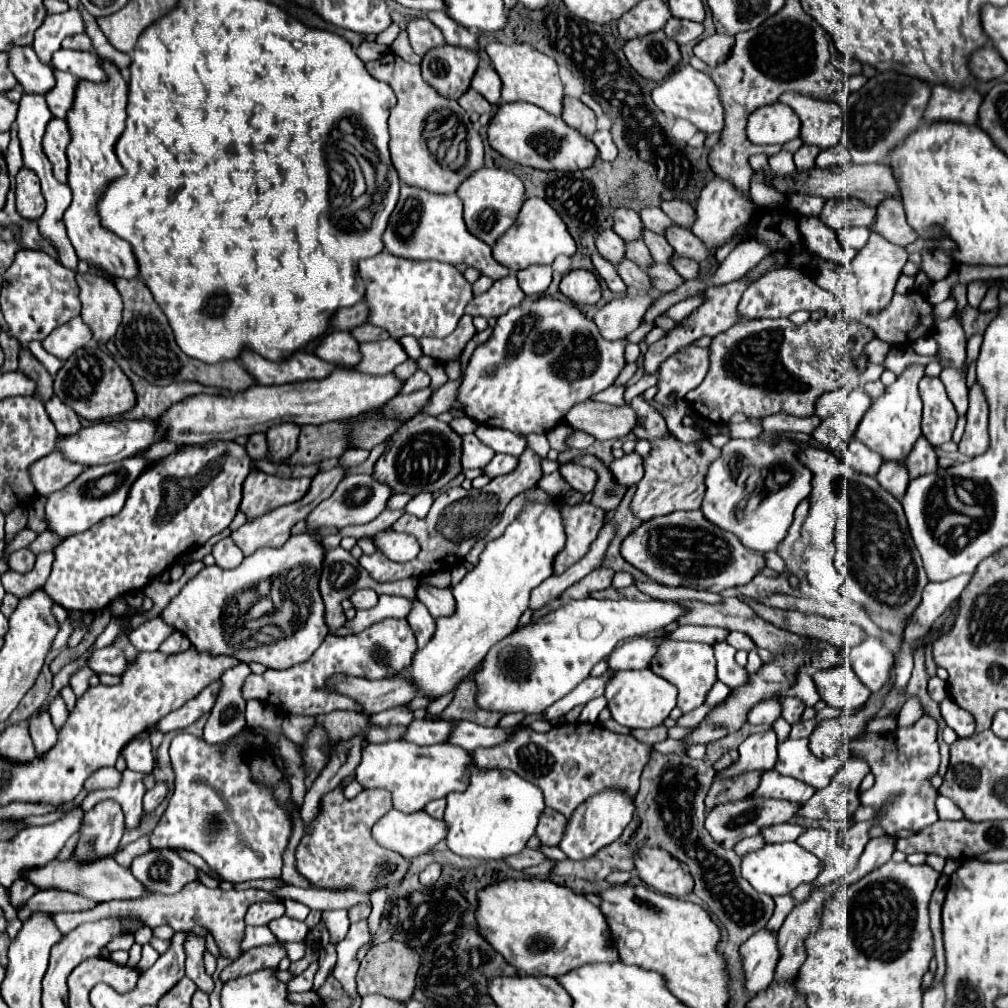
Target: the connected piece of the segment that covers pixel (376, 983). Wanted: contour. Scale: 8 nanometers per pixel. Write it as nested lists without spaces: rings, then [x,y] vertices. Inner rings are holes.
[[[385,941],[371,947],[365,953],[357,971],[357,991],[361,997],[369,993],[379,993],[393,1001],[407,1003],[415,987],[415,975],[417,975],[417,955],[413,955],[413,951],[409,951],[409,947],[405,947],[403,943]]]

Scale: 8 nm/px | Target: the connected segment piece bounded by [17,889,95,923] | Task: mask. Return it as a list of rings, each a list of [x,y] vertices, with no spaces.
[[[43,889],[37,891],[29,901],[25,901],[21,907],[17,907],[19,919],[25,923],[33,911],[45,911],[45,913],[59,913],[59,911],[85,911],[95,907],[95,903],[91,899],[85,899],[81,895],[69,893],[69,891],[51,891],[51,889]]]

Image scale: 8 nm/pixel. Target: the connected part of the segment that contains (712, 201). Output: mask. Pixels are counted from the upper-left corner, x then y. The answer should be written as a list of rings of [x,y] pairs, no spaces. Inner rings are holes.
[[[713,179],[711,183],[705,185],[705,189],[701,191],[699,203],[695,207],[695,221],[689,227],[691,233],[695,233],[703,245],[707,247],[709,255],[715,257],[717,249],[725,243],[731,241],[733,233],[753,215],[753,203],[747,201],[739,191],[733,191],[733,187],[729,187],[729,183],[721,181],[721,179]]]

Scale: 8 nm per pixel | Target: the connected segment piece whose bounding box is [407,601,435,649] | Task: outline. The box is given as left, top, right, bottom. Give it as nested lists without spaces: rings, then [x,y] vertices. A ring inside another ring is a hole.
[[[419,601],[413,605],[413,611],[409,613],[407,619],[409,619],[409,625],[415,631],[417,647],[423,649],[431,641],[431,637],[435,633],[435,619],[431,617],[431,613]]]

